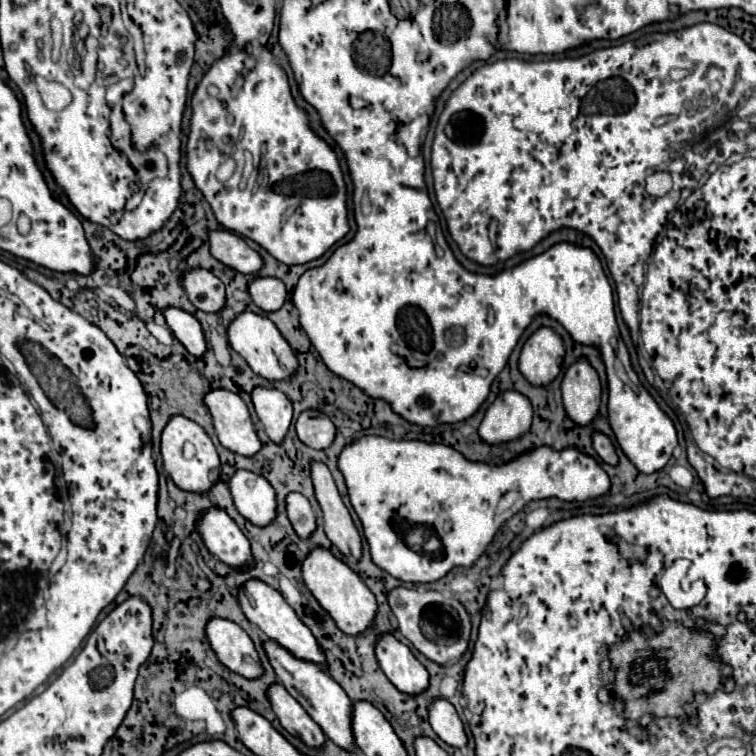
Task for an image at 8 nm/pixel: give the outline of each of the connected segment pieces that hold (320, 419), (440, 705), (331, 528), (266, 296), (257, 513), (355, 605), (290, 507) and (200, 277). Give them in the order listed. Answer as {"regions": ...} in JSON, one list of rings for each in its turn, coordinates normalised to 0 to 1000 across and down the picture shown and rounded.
{"regions":[[[[401,545],[393,558],[390,558],[390,569],[393,569],[393,577],[401,587],[417,593],[417,595],[430,595],[440,587],[443,582],[443,561],[430,550],[430,548],[406,548]]],[[[586,923],[575,926],[567,937],[567,955],[570,955],[570,963],[575,966],[575,971],[594,987],[602,987],[602,989],[618,987],[618,971],[615,971],[612,955],[597,929],[591,929]]],[[[414,611],[411,630],[414,630],[414,643],[417,643],[417,656],[427,675],[433,712],[448,725],[454,735],[467,735],[470,741],[478,741],[480,735],[478,706],[446,651],[446,643],[440,638],[435,619],[425,611]]],[[[337,368],[329,376],[329,389],[345,410],[366,413],[377,402],[380,381],[366,368]]],[[[313,622],[303,635],[313,677],[343,698],[361,693],[366,685],[366,653],[361,643],[329,622]]],[[[419,725],[401,743],[401,767],[425,804],[440,817],[446,831],[459,841],[475,841],[493,828],[499,815],[499,794],[483,770],[451,741],[446,741],[435,728]]],[[[393,651],[380,656],[380,683],[382,683],[385,693],[388,693],[388,701],[393,704],[393,709],[398,714],[406,714],[419,698],[417,680],[411,675],[409,661],[403,656],[393,653]]],[[[253,357],[242,368],[242,381],[261,410],[287,415],[298,407],[298,376],[276,357]]]]}

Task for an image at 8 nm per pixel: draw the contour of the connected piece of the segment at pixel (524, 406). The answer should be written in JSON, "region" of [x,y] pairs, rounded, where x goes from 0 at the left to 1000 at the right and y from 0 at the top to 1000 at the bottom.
{"region":[[[665,519],[644,540],[634,577],[644,587],[671,587],[700,571],[702,556],[702,532],[687,519]]]}

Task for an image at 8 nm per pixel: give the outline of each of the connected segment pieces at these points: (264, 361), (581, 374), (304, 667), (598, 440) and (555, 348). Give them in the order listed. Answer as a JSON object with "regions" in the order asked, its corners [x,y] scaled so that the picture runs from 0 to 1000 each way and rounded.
{"regions":[[[[335,413],[316,415],[306,426],[306,431],[300,434],[300,444],[303,444],[306,460],[324,474],[324,479],[332,484],[332,489],[337,495],[358,503],[358,505],[364,505],[364,503],[382,503],[396,487],[393,471],[385,463],[382,452],[372,444],[366,431],[351,418],[343,418],[343,415],[335,415]]],[[[766,476],[753,484],[747,492],[745,508],[745,534],[747,545],[763,563],[779,563],[790,548],[795,534],[795,508],[790,492],[776,481],[776,476]]],[[[353,847],[348,852],[348,857],[366,889],[369,902],[403,937],[403,942],[425,960],[430,974],[435,979],[440,979],[448,989],[454,989],[459,995],[470,995],[472,984],[467,979],[467,929],[462,926],[456,913],[425,881],[385,868],[377,857],[364,852],[361,847]]],[[[787,571],[787,574],[784,574],[784,593],[787,593],[787,598],[792,601],[792,606],[795,606],[798,611],[803,611],[803,614],[808,614],[808,616],[816,616],[816,614],[819,614],[816,598],[813,598],[808,582],[806,582],[800,574],[795,574],[795,571]]],[[[713,434],[694,452],[687,471],[687,489],[705,511],[721,511],[742,492],[747,460],[729,434]]]]}

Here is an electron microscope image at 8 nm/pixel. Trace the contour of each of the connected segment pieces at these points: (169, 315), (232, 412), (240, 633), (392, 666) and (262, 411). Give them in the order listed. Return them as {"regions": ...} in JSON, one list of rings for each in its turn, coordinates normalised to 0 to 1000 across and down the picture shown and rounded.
{"regions":[[[[221,407],[218,423],[221,423],[221,431],[229,437],[231,447],[250,463],[250,468],[255,468],[258,474],[271,471],[274,450],[263,423],[255,415],[237,407]]],[[[279,516],[271,524],[271,534],[282,550],[292,590],[316,603],[337,603],[345,595],[345,582],[319,524],[303,516]]],[[[282,817],[274,825],[274,847],[287,870],[311,892],[340,899],[348,894],[348,881],[329,839],[311,823]]],[[[509,839],[499,847],[496,865],[509,894],[533,918],[552,921],[567,910],[567,889],[562,881],[544,865],[536,852],[522,847],[517,839]]],[[[337,513],[332,519],[332,524],[335,524],[337,545],[340,545],[353,577],[364,587],[372,587],[377,582],[385,556],[388,556],[385,529],[374,519],[358,516],[358,513]]]]}

